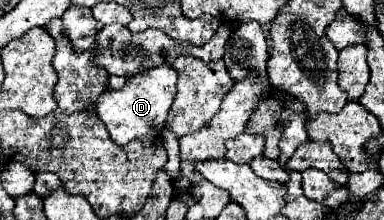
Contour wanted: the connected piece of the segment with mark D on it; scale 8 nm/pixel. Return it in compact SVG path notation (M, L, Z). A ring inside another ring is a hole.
M170 64L154 66L148 72L130 76L120 90L106 90L96 102L96 114L106 124L112 140L120 146L134 138L156 134L164 128L166 114L176 96L176 70Z

